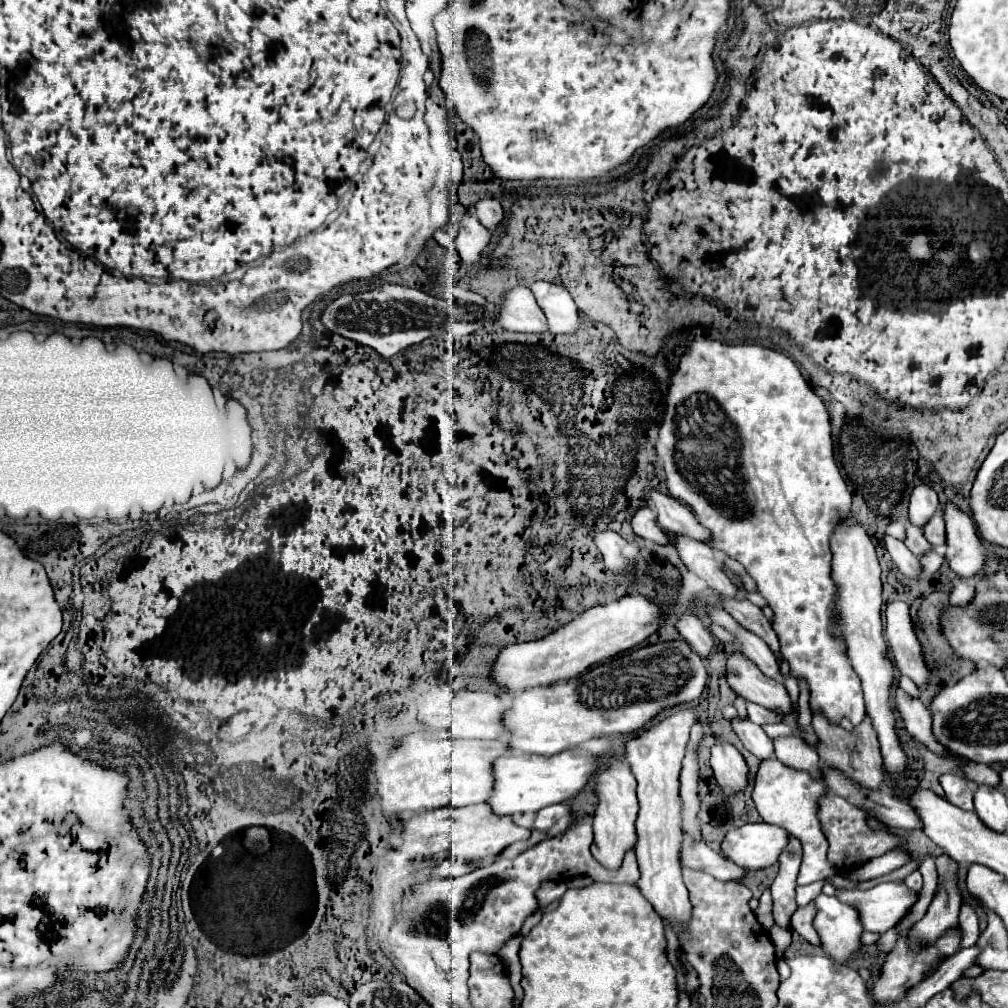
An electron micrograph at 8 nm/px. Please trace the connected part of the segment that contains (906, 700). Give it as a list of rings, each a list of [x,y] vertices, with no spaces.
[[[900,687],[894,693],[894,703],[896,703],[896,709],[898,709],[908,733],[914,739],[922,741],[934,753],[948,755],[948,751],[944,747],[940,747],[940,743],[934,741],[934,737],[932,737],[932,717],[924,703],[920,703],[916,697],[910,697]]]

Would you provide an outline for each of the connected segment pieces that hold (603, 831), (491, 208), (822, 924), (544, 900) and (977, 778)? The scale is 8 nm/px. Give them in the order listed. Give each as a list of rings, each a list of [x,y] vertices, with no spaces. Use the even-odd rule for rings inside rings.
[[[614,755],[608,759],[608,765],[604,771],[596,773],[596,797],[598,805],[594,811],[594,843],[592,843],[592,855],[596,861],[600,861],[608,869],[618,869],[620,861],[624,859],[624,853],[634,845],[636,841],[636,813],[638,813],[638,799],[636,799],[636,779],[630,771],[630,765],[624,761],[622,755]]]
[[[482,197],[482,201],[476,203],[476,217],[494,231],[496,225],[502,221],[502,205],[494,197]]]
[[[824,893],[816,897],[816,905],[818,915],[814,919],[814,927],[820,935],[822,949],[836,965],[842,965],[852,959],[860,947],[862,925],[858,913],[850,905],[844,905],[836,897],[828,897]]]
[[[544,881],[540,889],[536,891],[536,899],[540,903],[540,909],[546,909],[552,901],[558,901],[564,895],[564,883],[562,881]]]
[[[962,761],[962,763],[964,763],[962,765],[964,773],[974,783],[978,783],[978,785],[984,785],[986,783],[986,785],[992,785],[992,787],[996,787],[1000,783],[1000,777],[998,777],[998,773],[992,767],[988,767],[984,763],[972,763],[972,761]]]

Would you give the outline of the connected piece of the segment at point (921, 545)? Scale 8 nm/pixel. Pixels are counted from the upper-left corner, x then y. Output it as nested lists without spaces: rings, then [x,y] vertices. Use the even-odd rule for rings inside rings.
[[[908,517],[904,519],[904,523],[906,523],[906,539],[904,539],[904,545],[906,545],[912,553],[916,553],[916,557],[920,557],[920,553],[928,551],[932,545],[928,545],[926,537],[922,535],[922,529],[916,527],[916,525],[912,525]]]

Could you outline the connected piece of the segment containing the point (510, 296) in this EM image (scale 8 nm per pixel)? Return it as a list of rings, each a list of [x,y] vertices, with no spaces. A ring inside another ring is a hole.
[[[514,287],[504,293],[500,305],[496,305],[496,323],[502,329],[518,333],[544,333],[548,331],[544,313],[536,305],[532,293],[526,287]]]

